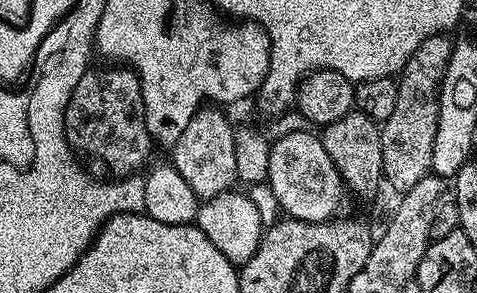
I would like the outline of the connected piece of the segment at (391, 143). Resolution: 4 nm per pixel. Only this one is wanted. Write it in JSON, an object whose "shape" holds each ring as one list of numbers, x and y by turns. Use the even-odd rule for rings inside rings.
{"shape":[[447,34,430,36,413,50,409,62,397,73,397,106,387,120,382,121,381,134,381,162,383,163,383,180,395,191,402,194,413,190,421,178,431,172,433,162,433,142,437,138,437,110,439,109,439,88,443,85,443,75,447,69,447,60,451,56,452,37]]}

